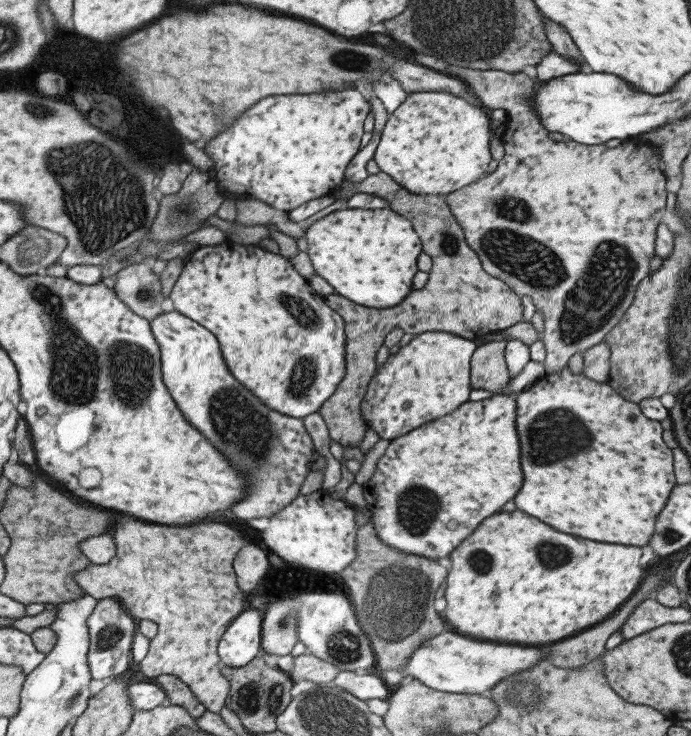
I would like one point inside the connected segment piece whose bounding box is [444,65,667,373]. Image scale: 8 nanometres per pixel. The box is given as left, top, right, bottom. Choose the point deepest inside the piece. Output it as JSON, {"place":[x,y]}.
{"place":[535,223]}

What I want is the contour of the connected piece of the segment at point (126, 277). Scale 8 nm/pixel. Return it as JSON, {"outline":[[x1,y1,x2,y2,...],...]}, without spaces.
{"outline":[[150,261,131,264,119,270,113,289,124,304,149,321,164,313,162,285,159,276,152,273]]}

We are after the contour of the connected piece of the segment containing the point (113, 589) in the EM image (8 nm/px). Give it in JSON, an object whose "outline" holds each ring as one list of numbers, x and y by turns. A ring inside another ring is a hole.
{"outline":[[127,516,124,520,114,523,112,525,112,534,117,551,115,557,106,564,90,564,80,570,73,579,77,581,77,585,83,588,86,593,93,596,96,599,103,599,113,597,121,600,125,606,130,609,132,617,137,620,150,620,157,624,157,633,152,640,149,640,149,651,147,655,139,663,142,674,148,677,157,677,160,675,174,675,177,676,186,686,190,687,190,690,196,695,196,698,204,704,208,711,219,714,222,707,225,706,229,692,230,681,221,673,225,664,220,660,217,653,218,641,223,635,223,631,228,628,228,625,236,618,240,616,242,612,246,610,248,604,246,604,247,594,236,586,236,574,234,574,234,568,232,568,232,562,234,562,234,556,236,552,246,545,246,540,230,526,224,526,224,524,218,524,218,522,206,522,206,524,194,524,194,526,162,526,162,524,146,524,146,522,138,519,134,520,131,516]]}

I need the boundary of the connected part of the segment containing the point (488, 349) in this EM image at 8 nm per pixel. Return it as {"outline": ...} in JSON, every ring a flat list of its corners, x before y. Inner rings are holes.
{"outline":[[491,341,476,348,471,360,470,382,474,390,501,392,509,382,505,360,506,343]]}

